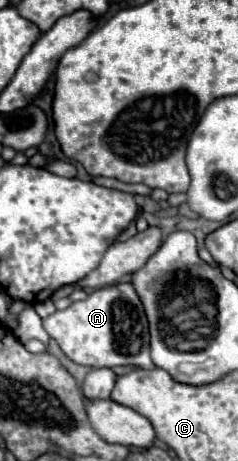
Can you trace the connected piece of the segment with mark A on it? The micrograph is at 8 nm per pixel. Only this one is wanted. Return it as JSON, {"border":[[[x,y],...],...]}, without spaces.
{"border":[[[117,283],[93,291],[85,301],[73,301],[67,309],[55,311],[43,319],[43,327],[51,339],[59,343],[63,353],[89,367],[139,367],[153,369],[149,355],[149,327],[143,305],[131,283]]]}

